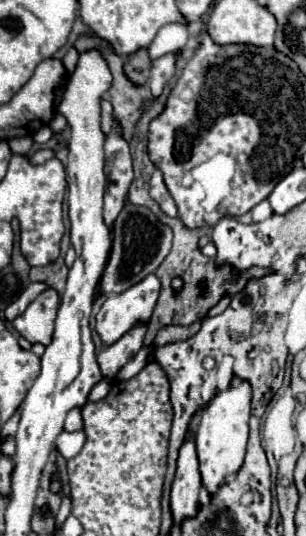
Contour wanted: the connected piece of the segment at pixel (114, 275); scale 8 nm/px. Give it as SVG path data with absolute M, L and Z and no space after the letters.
M126 203L112 227L112 249L100 279L100 293L118 295L130 289L132 285L140 283L144 277L148 277L160 267L160 263L170 253L170 245L172 245L172 229L168 225L160 223L158 217L148 207Z

